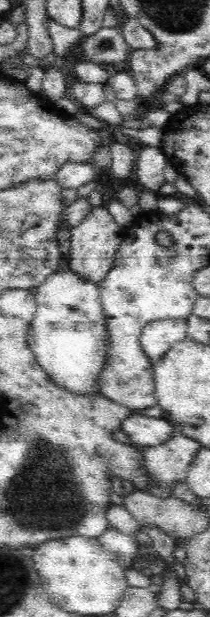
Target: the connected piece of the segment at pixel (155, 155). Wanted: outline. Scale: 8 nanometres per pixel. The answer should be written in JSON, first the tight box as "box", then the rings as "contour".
{"box":[136,147,167,192],"contour":[[[143,147],[136,163],[136,176],[145,190],[158,192],[166,183],[164,168],[167,158],[161,148]]]}

